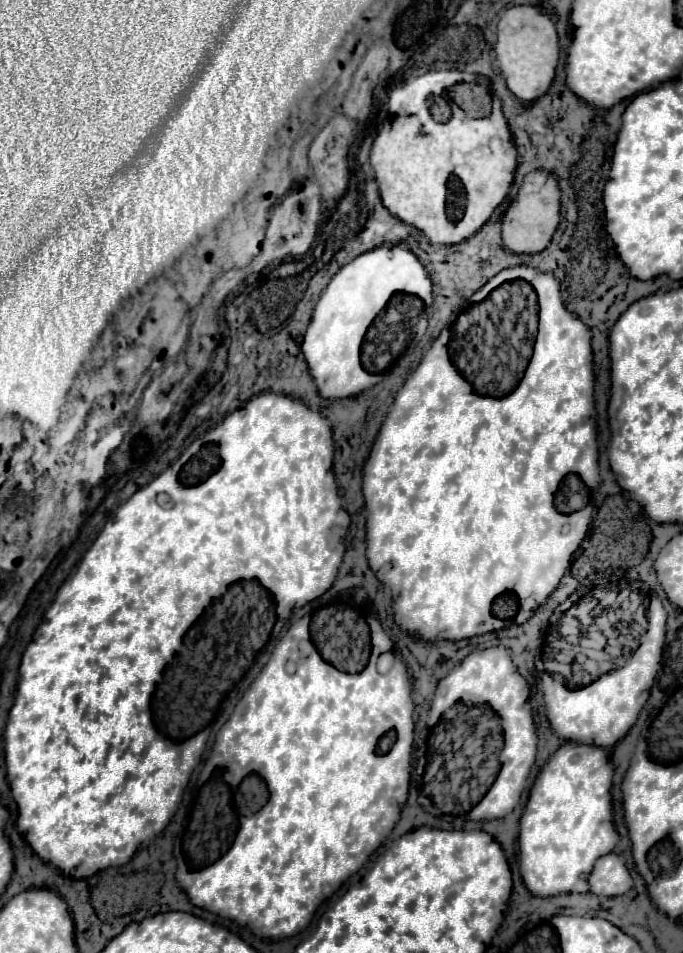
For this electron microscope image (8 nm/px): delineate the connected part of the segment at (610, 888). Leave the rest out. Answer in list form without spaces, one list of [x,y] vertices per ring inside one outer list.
[[[614,852],[602,856],[596,862],[588,882],[590,882],[590,892],[594,892],[596,896],[620,896],[628,892],[634,884],[632,874],[626,868],[622,856]]]

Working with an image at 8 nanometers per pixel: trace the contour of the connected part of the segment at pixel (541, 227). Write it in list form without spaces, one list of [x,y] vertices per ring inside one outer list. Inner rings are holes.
[[[532,170],[524,176],[524,182],[510,204],[502,220],[502,240],[504,246],[516,254],[522,252],[542,252],[552,240],[556,226],[560,222],[560,188],[554,174],[544,170]]]

